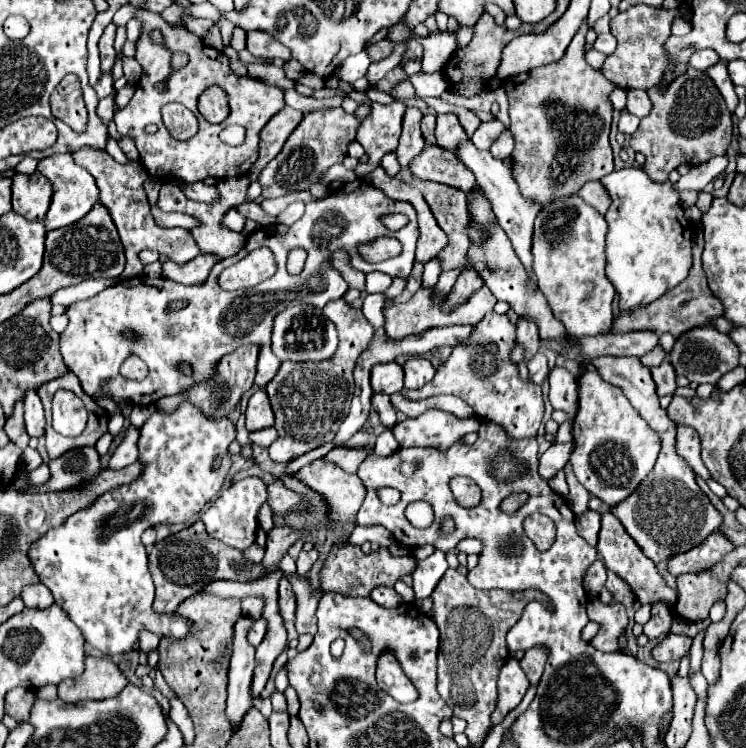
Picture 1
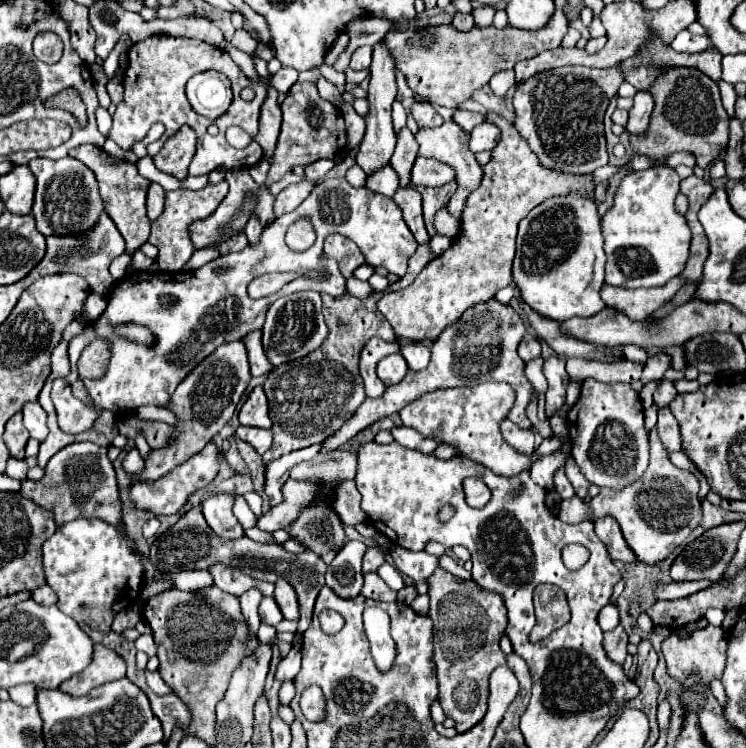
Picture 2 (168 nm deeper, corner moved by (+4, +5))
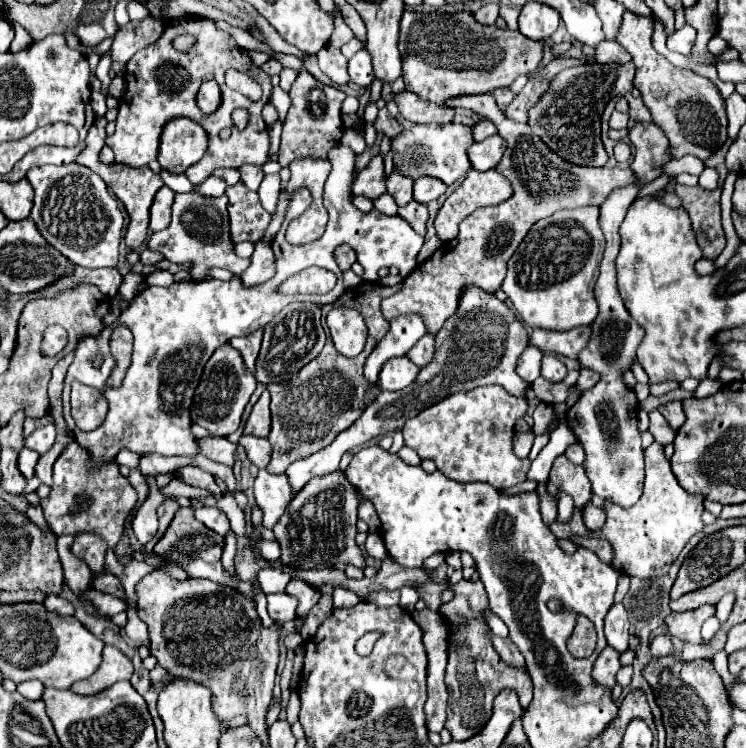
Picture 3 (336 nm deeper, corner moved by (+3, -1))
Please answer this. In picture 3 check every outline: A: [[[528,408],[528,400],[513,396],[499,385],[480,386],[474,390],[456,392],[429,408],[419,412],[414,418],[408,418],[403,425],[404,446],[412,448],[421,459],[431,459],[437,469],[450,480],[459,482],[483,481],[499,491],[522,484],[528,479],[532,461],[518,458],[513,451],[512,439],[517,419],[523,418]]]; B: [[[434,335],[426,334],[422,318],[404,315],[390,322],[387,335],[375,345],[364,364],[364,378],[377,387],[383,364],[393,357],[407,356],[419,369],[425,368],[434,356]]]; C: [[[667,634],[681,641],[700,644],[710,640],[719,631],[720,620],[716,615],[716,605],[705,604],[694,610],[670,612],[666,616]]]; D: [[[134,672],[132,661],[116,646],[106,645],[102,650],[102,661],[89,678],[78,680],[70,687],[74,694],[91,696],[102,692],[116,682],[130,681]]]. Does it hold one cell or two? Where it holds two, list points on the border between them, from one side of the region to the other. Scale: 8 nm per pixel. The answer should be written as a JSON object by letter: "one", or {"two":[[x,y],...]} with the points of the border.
{"A":"one","B":{"two":[[425,334],[414,344],[406,354]]},"C":{"two":[[715,615],[711,615],[701,625],[699,633],[702,640]]},"D":"one"}

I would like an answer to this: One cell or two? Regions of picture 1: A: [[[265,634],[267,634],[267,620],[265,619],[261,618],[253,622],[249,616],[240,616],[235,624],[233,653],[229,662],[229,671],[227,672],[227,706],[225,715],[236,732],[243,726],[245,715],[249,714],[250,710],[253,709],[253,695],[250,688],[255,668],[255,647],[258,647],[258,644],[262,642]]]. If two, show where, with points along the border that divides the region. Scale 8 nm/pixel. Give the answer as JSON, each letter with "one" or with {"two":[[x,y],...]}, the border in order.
{"A":{"two":[[253,622],[246,632],[246,639],[254,648]]}}

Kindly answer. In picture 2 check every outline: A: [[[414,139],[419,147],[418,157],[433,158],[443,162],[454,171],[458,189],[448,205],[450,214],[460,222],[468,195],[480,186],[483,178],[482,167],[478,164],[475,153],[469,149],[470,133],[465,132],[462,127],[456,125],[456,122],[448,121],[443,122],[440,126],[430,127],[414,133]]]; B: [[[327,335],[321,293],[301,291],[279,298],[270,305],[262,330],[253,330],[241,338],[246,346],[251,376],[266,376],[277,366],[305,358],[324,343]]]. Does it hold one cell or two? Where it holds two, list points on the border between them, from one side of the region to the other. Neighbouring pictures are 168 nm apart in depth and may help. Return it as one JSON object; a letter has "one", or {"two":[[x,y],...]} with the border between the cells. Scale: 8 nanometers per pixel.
{"A":"one","B":{"two":[[261,331],[260,341],[262,349],[273,367]]}}

